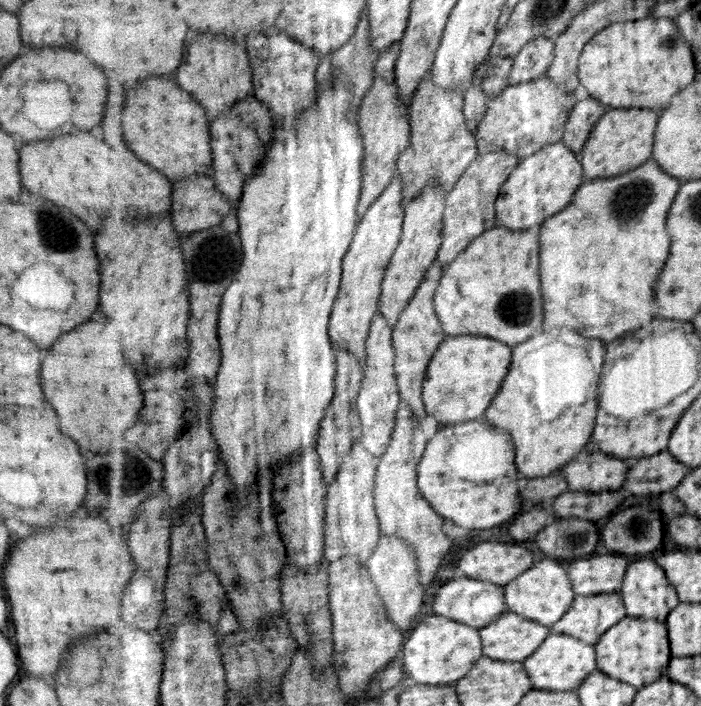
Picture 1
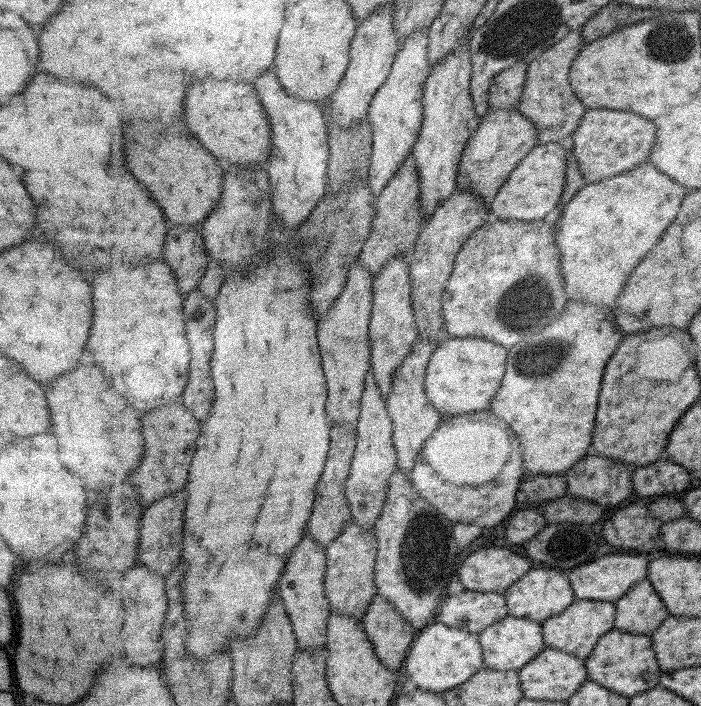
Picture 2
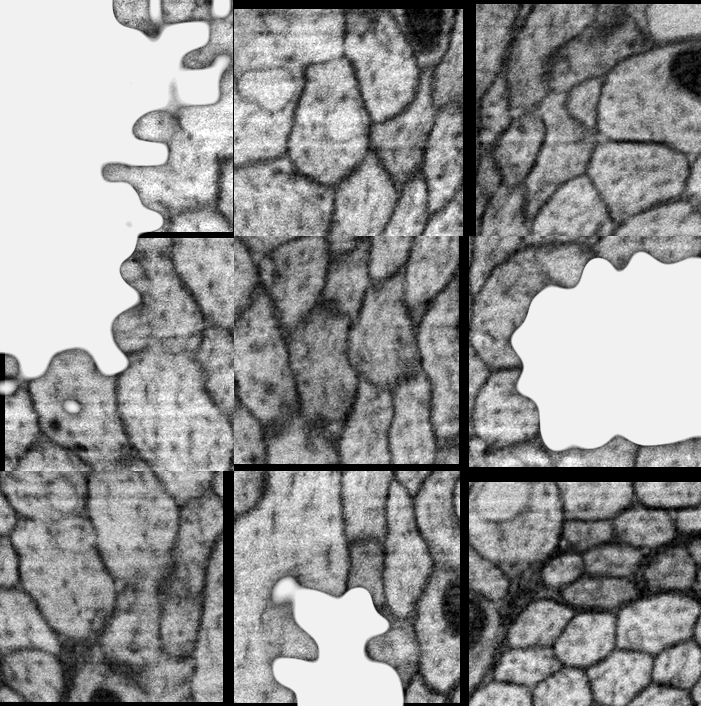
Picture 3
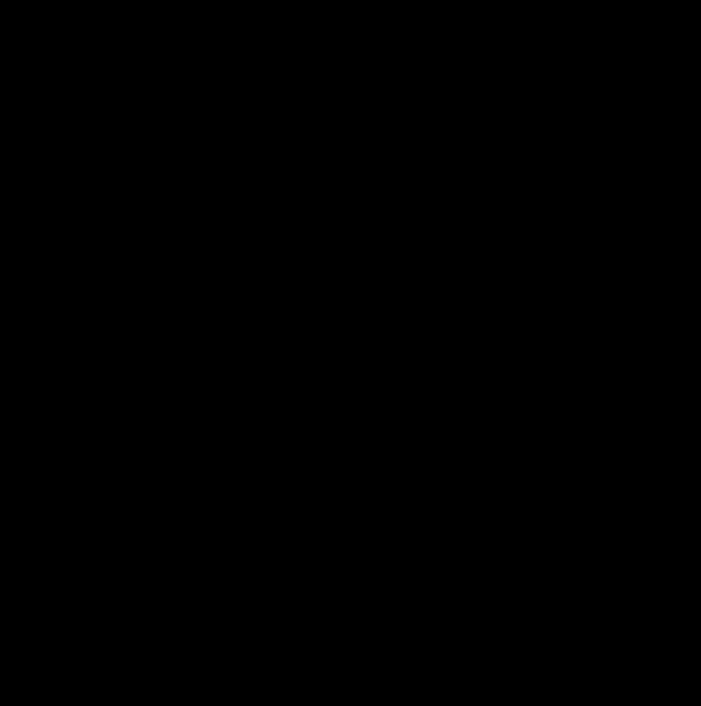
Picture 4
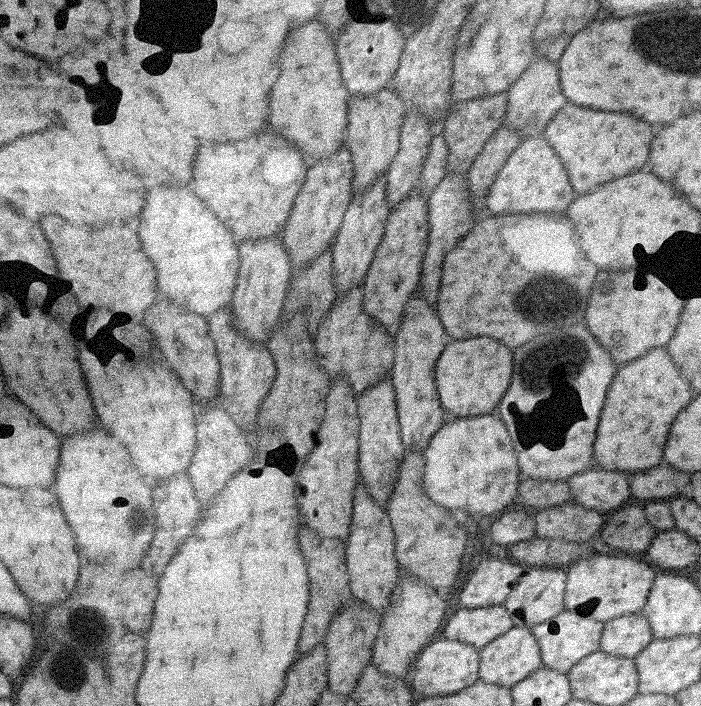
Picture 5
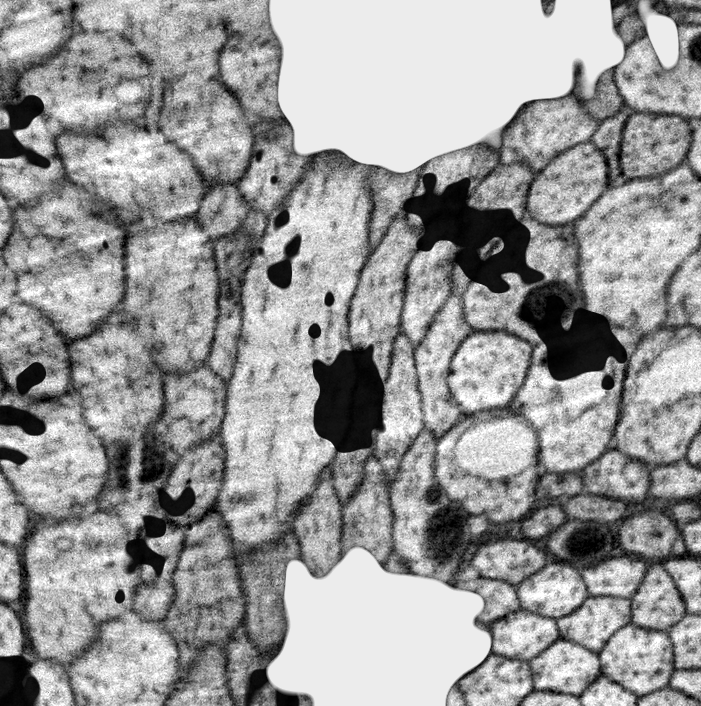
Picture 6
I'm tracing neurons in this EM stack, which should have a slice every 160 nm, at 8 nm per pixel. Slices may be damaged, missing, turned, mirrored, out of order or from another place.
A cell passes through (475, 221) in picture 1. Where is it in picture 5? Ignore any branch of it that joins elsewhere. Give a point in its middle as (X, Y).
(421, 340)

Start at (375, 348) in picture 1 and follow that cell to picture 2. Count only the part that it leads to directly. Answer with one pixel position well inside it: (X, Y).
(376, 463)

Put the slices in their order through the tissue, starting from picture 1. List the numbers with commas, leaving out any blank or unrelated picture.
1, 6, 2, 3, 5

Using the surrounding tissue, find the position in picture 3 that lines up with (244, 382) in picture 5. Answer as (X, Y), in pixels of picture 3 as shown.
(273, 420)

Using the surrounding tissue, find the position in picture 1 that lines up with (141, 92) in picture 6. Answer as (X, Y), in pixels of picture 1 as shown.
(102, 117)

